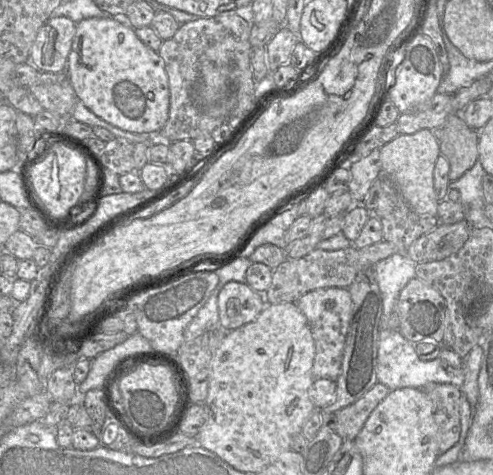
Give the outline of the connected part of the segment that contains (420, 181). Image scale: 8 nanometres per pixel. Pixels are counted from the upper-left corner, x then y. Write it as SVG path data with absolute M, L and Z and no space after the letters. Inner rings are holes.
M421 129L413 134L398 134L380 149L382 173L398 187L409 207L418 214L437 216L439 201L434 190L434 166L440 155L440 144L432 130Z

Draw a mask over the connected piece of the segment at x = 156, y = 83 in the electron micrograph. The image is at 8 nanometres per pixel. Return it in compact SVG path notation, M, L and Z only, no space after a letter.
M114 17L87 18L76 24L66 74L79 101L96 116L124 131L159 132L169 118L170 90L162 58L137 37L134 28Z

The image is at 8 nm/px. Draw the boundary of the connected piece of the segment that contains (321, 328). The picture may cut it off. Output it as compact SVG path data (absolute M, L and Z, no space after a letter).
M348 288L315 289L300 297L296 304L305 315L315 341L313 378L336 381L341 372L346 335L351 321L352 299Z

